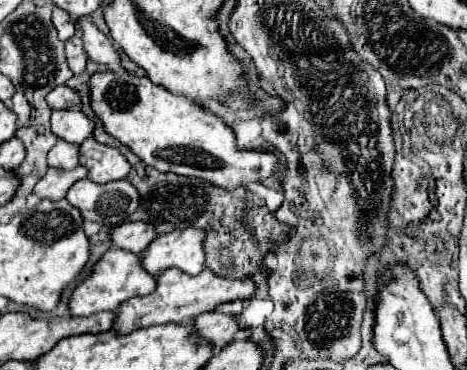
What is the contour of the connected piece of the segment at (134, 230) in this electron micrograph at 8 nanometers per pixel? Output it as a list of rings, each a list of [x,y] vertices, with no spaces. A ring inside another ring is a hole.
[[[130,221],[122,223],[112,231],[112,245],[118,249],[142,253],[158,235],[156,227],[152,223],[142,223],[142,221]]]

